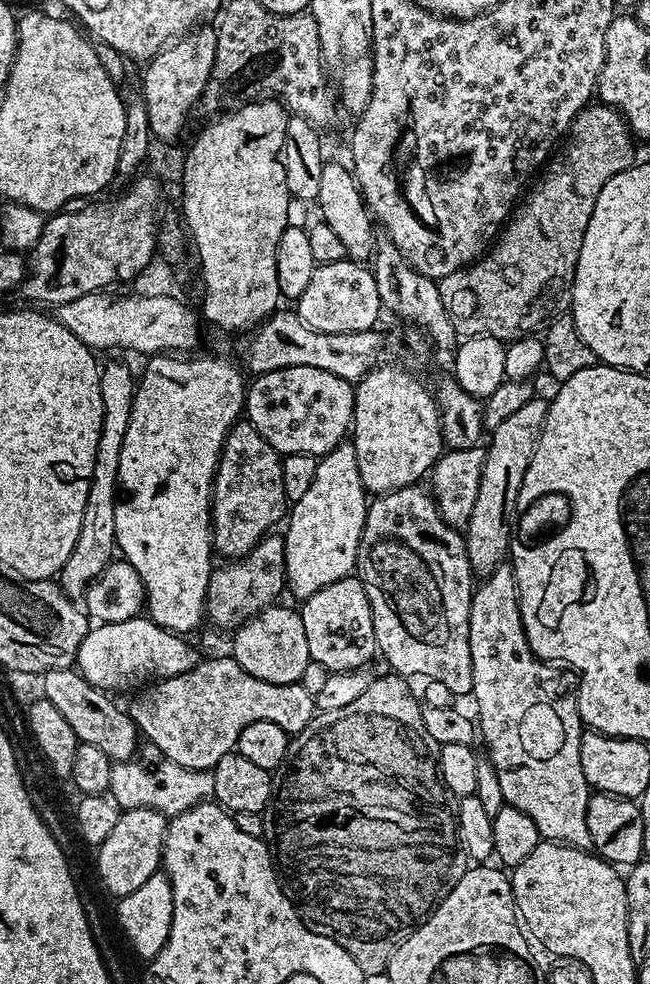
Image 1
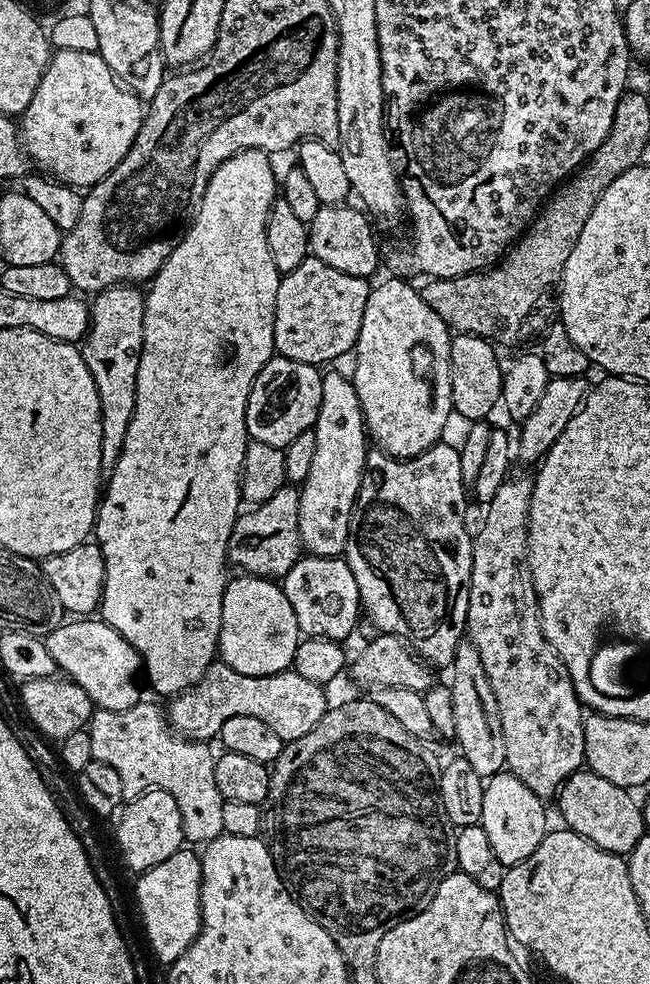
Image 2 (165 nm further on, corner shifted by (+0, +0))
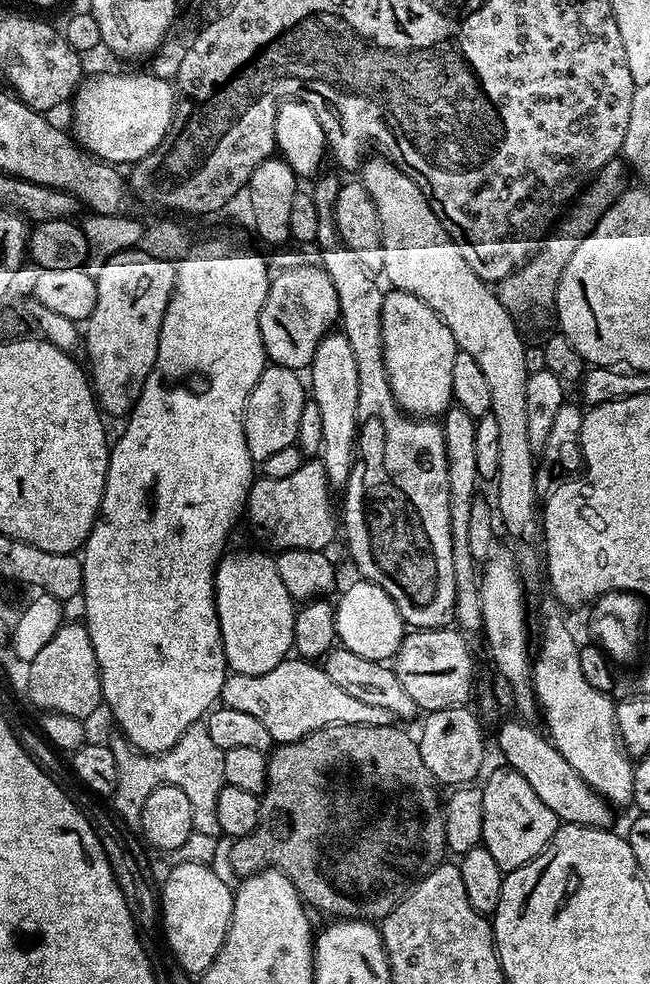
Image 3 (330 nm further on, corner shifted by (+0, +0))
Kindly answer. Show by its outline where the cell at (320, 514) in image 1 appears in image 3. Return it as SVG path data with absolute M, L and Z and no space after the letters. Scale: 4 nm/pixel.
M333 330L318 342L318 350L310 365L310 398L318 402L322 413L322 446L319 461L326 470L326 478L333 489L343 489L356 461L358 435L358 365L354 363L354 350L344 337L343 331Z

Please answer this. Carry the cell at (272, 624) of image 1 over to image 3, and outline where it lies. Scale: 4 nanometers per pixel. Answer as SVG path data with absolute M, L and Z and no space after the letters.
M267 551L231 552L221 556L216 566L216 613L224 643L224 657L228 660L229 669L235 674L266 674L266 670L274 670L274 666L278 666L293 651L297 605L286 586L282 586L276 561L271 555L267 556Z

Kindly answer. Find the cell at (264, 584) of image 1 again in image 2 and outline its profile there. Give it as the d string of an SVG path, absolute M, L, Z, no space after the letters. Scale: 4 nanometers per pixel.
M285 486L266 502L241 511L228 543L228 564L241 573L265 578L282 578L302 555L298 514L300 488Z

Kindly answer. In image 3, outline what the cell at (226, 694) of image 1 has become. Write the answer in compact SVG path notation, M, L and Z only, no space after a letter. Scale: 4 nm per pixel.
M285 658L278 666L274 666L274 670L266 670L266 674L229 675L220 691L220 700L223 707L243 710L245 714L258 718L258 722L270 730L277 745L300 740L306 734L331 724L386 726L394 720L390 710L382 706L370 706L346 694L346 690L330 682L319 663L303 658Z

